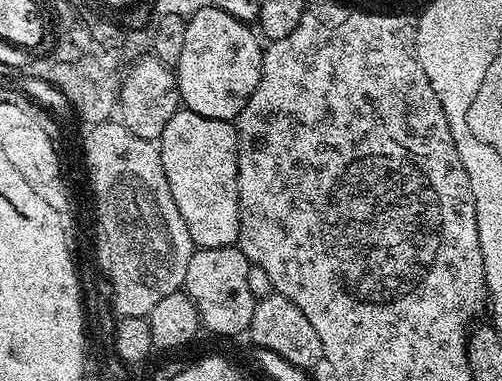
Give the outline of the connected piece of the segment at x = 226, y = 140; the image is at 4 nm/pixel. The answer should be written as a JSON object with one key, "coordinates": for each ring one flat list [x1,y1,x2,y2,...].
{"coordinates":[[182,107,166,123,158,148,170,195,174,195,174,203,178,203,182,219,186,219,193,246,205,249,236,245,240,239,240,196,235,124,206,119,206,115]]}

